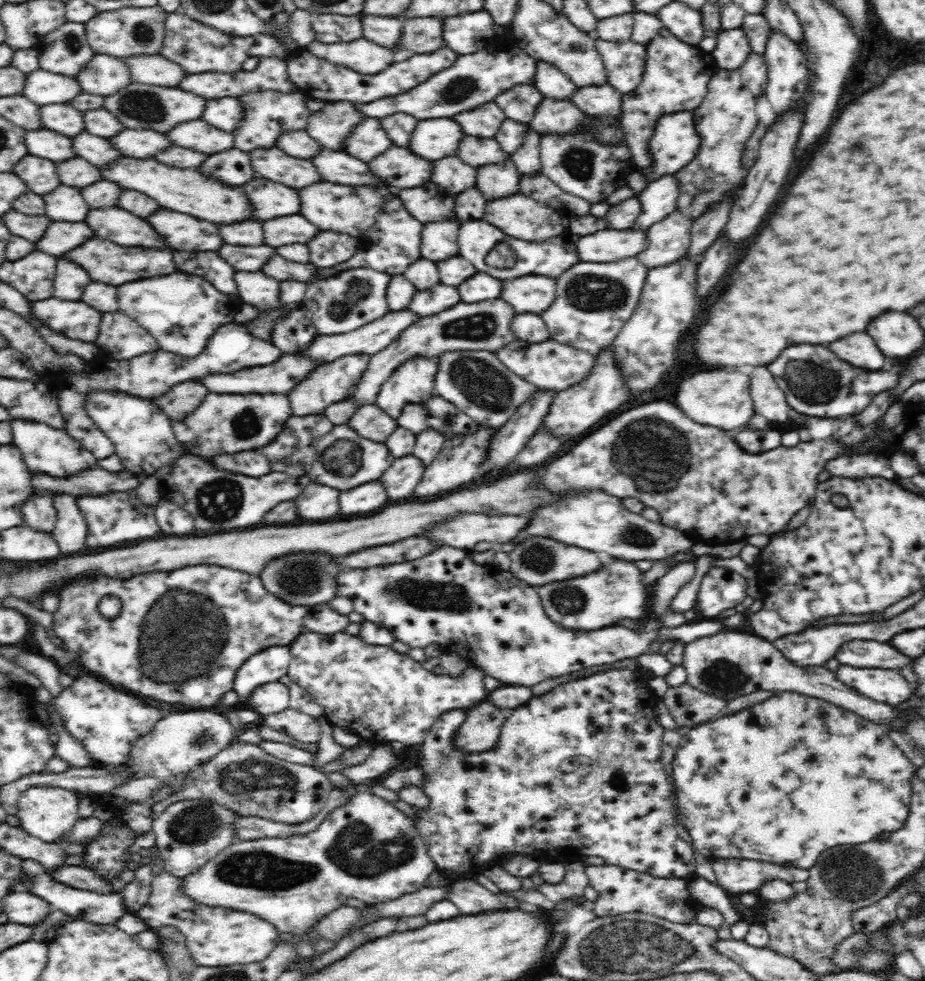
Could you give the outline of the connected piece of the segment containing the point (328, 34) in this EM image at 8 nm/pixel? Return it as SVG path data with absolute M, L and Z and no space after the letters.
M314 14L312 28L316 40L326 43L352 42L362 38L362 25L360 14Z

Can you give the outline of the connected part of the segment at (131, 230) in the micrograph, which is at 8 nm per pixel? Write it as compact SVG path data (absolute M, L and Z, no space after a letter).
M122 208L90 210L84 220L96 236L108 238L120 246L158 246L166 248L166 242L154 234L150 224Z

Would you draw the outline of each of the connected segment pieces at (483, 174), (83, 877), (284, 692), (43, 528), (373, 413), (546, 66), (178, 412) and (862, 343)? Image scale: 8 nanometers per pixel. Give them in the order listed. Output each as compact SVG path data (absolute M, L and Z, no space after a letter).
M508 158L502 164L488 164L478 168L476 184L482 190L482 194L486 194L488 200L496 200L496 198L514 196L518 192L520 176L516 172L516 164Z
M64 865L53 871L47 871L56 882L61 882L66 886L94 892L112 892L107 889L110 883L86 866Z
M280 682L258 686L258 689L250 694L245 705L260 716L277 714L290 707L289 688Z
M35 493L22 504L22 522L40 532L52 532L57 521L57 510L54 508L50 494Z
M376 404L360 406L347 423L362 438L378 443L386 443L388 436L398 428L397 419L390 417Z
M544 61L536 63L532 84L544 97L558 100L571 100L578 88L559 68Z
M184 382L184 384L172 386L168 392L164 393L164 396L159 396L157 399L154 399L154 402L170 418L180 420L188 412L192 412L202 402L202 398L206 394L208 392L204 390L202 384L198 384L198 382Z
M866 332L850 334L838 342L832 342L830 350L834 350L834 354L838 354L842 360L858 368L880 370L884 366L884 354Z

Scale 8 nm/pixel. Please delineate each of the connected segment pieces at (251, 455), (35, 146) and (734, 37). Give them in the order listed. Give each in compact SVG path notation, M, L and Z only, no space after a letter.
M260 450L232 452L232 454L230 452L220 453L207 461L220 470L232 474L244 474L244 476L264 476L264 474L270 474L273 471L270 461Z
M36 129L25 132L24 142L28 152L56 163L76 157L71 137L48 129Z
M740 29L723 30L716 34L717 43L711 52L719 68L739 69L753 51L747 34Z

